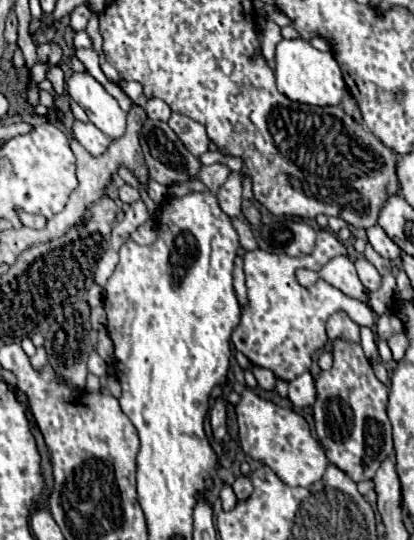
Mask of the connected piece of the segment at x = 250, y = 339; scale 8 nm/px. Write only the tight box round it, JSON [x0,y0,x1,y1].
[231,229,373,381]

